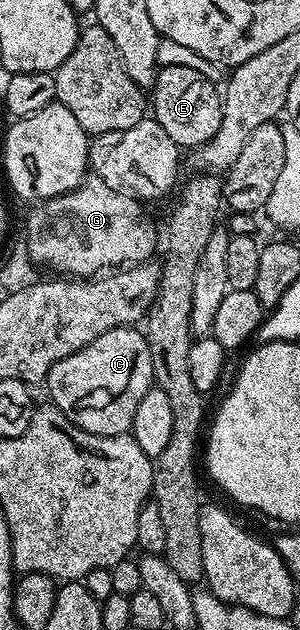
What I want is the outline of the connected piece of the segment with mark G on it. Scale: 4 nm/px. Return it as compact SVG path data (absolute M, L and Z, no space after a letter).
M95 175L86 176L78 189L58 197L48 197L34 204L25 221L25 247L29 260L42 269L54 269L54 274L68 275L73 279L92 279L114 267L128 267L134 263L150 260L153 248L159 245L159 229L153 226L151 218L145 214L146 206L136 197L107 187L103 179Z

